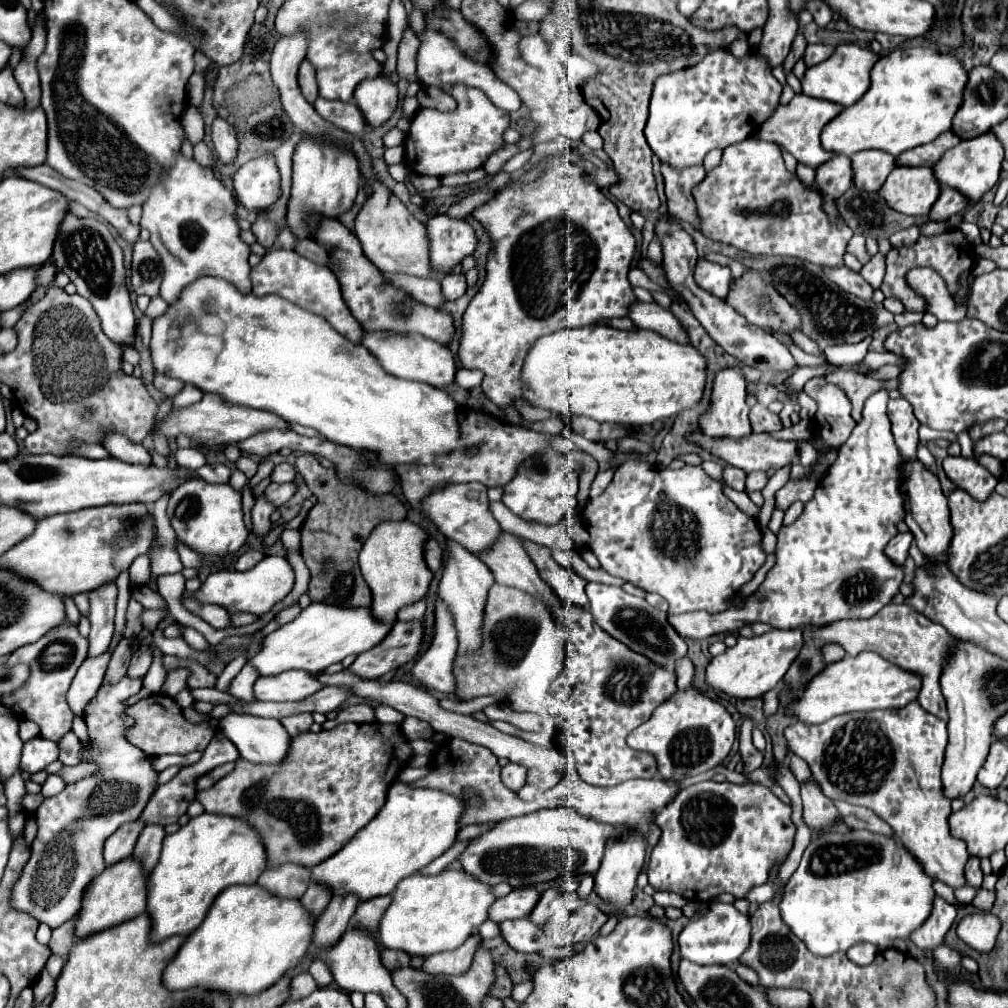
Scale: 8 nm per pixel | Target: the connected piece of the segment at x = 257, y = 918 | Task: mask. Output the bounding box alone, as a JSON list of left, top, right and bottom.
[162,885,314,999]

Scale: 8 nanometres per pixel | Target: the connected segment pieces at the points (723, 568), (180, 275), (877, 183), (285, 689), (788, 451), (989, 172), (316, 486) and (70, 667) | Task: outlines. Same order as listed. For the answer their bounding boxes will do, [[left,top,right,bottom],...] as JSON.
[[582,461,766,615],[140,153,250,305],[852,151,894,191],[254,671,322,701],[690,433,800,473],[932,133,1004,205],[296,455,406,607],[2,617,86,741]]

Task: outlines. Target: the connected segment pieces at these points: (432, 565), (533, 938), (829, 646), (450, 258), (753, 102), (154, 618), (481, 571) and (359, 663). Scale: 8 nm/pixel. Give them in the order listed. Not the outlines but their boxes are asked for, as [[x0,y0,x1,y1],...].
[[424,539,442,571],[500,919,544,953],[822,643,846,663],[426,215,478,273],[644,49,780,167],[140,609,168,631],[438,539,494,653],[348,621,422,679]]

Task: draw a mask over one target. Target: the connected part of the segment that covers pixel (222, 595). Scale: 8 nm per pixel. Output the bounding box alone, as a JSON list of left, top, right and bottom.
[184,555,294,615]

